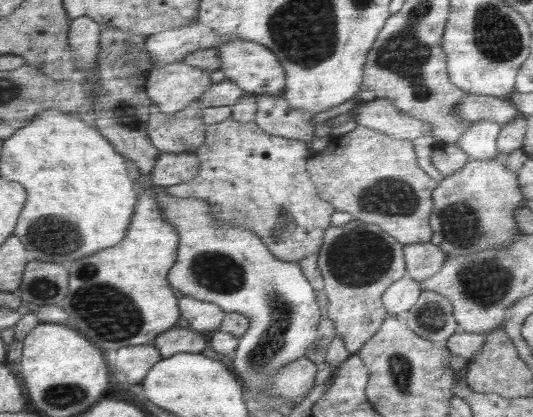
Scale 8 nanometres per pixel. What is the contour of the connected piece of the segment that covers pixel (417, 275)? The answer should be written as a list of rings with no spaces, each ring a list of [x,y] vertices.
[[[406,243],[403,245],[405,268],[411,278],[421,281],[433,276],[442,267],[448,256],[438,246],[428,243]]]

